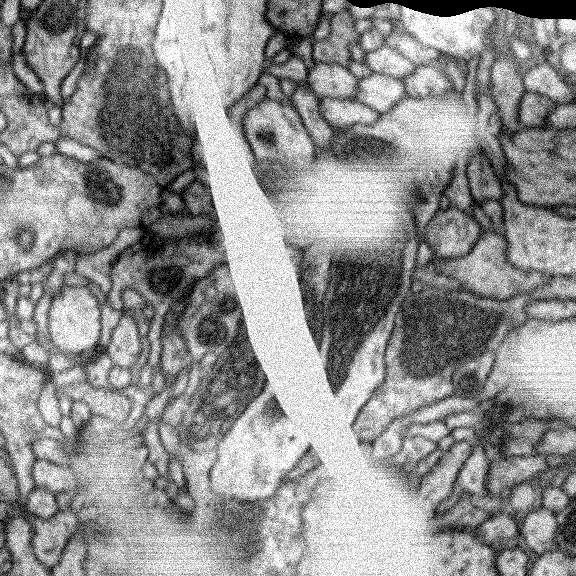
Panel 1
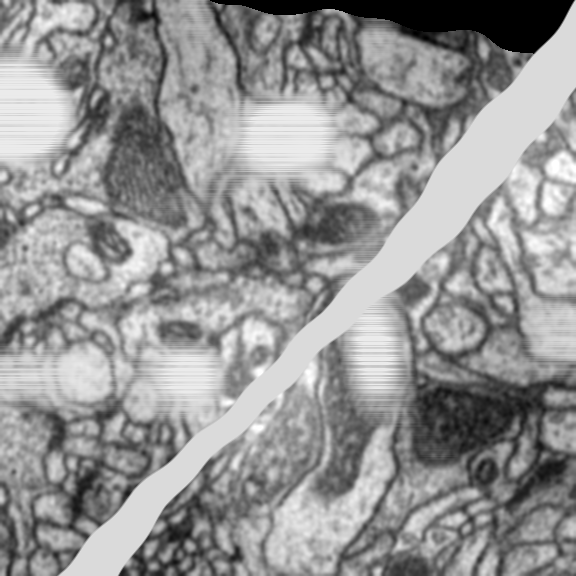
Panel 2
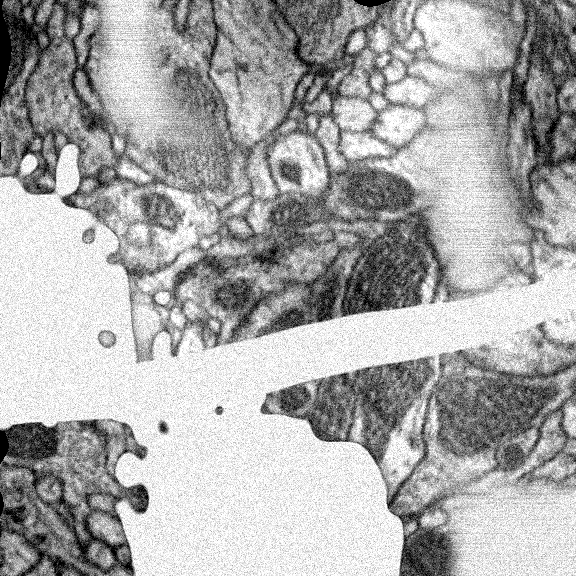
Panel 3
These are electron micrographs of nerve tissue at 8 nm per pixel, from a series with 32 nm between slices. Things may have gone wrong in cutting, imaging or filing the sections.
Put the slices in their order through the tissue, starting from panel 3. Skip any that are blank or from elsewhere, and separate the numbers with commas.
3, 1, 2

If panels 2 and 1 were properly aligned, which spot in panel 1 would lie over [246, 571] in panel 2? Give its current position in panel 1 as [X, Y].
[194, 501]

